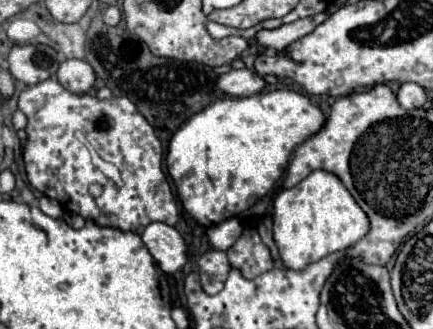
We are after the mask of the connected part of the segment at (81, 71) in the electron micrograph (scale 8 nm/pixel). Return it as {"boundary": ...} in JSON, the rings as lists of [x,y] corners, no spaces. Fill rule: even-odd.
{"boundary":[[[63,60],[57,70],[59,84],[75,94],[85,94],[95,84],[95,72],[85,60]]]}

